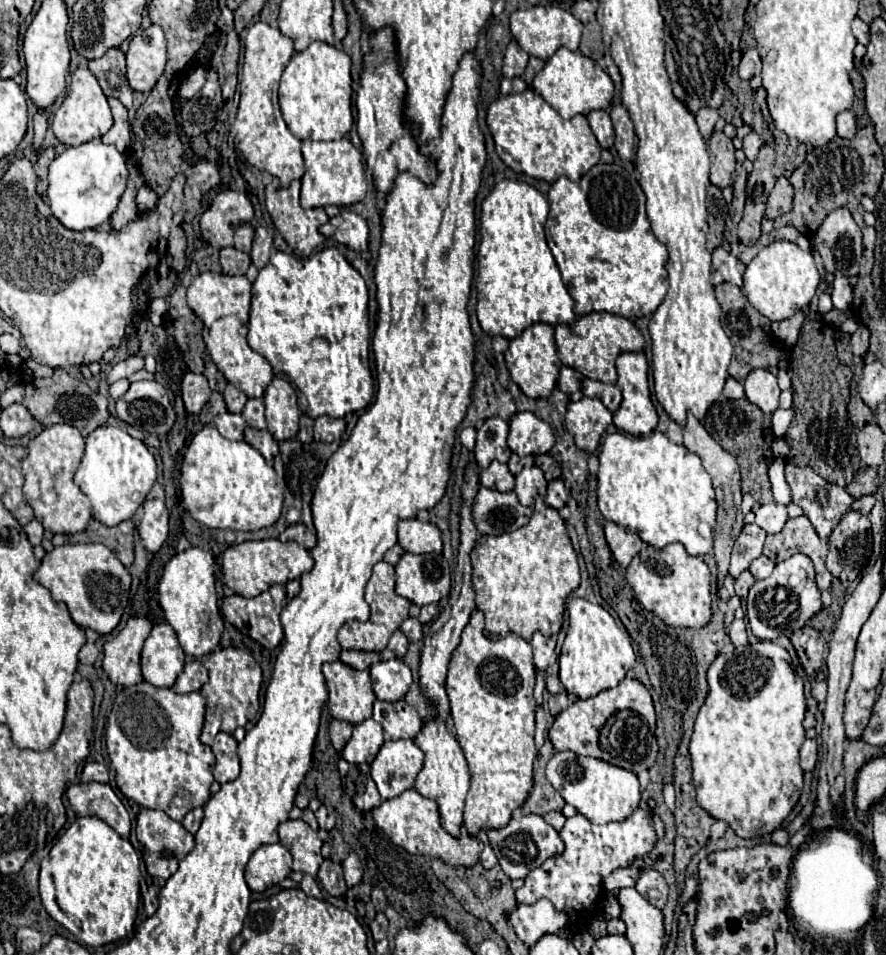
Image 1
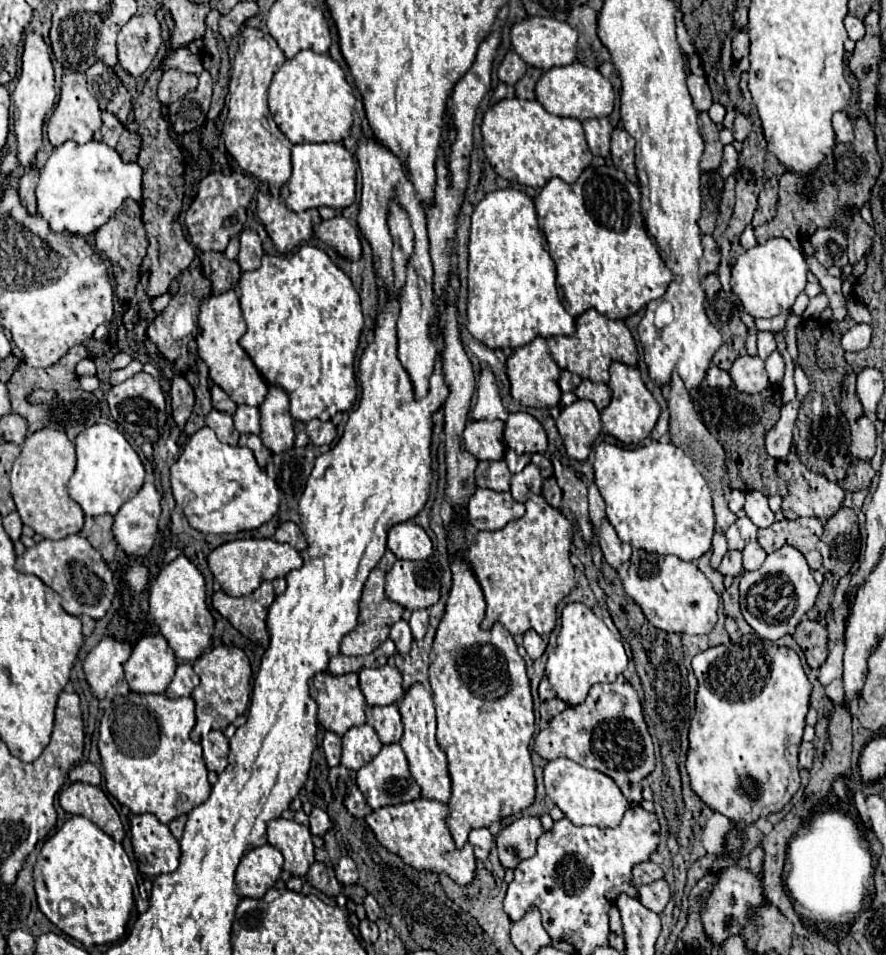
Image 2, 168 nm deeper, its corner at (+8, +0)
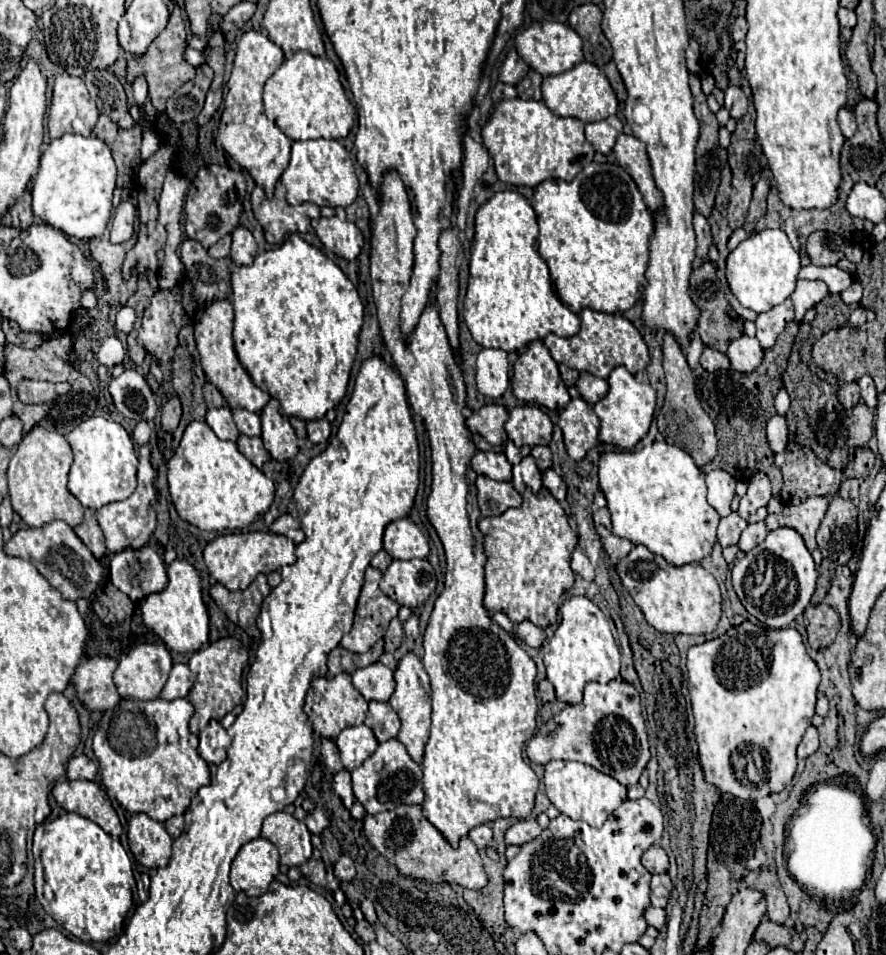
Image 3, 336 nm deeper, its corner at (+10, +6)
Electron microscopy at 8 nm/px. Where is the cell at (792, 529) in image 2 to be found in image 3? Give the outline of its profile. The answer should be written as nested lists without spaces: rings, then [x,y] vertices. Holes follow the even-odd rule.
[[[812,496],[798,506],[784,506],[780,514],[768,514],[766,526],[768,530],[776,530],[780,526],[790,526],[798,530],[808,546],[808,550],[817,548],[816,533],[818,526],[828,510],[830,496]]]

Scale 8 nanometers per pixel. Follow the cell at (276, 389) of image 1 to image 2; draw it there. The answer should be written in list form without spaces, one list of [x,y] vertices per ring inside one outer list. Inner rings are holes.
[[[270,386],[260,404],[260,438],[270,452],[284,452],[294,444],[294,420],[290,416],[290,400],[284,390]]]

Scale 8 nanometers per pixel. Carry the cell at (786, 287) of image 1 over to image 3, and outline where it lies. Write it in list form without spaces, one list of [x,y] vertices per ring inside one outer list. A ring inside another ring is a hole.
[[[762,230],[740,242],[726,258],[726,278],[732,294],[744,308],[754,312],[768,312],[782,304],[796,288],[800,272],[800,256],[792,248],[782,230]]]

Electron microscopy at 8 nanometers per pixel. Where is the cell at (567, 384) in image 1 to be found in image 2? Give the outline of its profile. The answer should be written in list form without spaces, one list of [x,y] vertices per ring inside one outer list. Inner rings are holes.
[[[568,370],[560,372],[560,390],[562,392],[572,392],[576,388],[576,384],[578,384],[578,378],[572,372],[568,372]]]

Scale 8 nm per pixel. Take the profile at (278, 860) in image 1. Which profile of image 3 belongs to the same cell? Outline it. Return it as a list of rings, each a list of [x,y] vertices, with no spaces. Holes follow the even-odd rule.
[[[256,838],[250,840],[248,844],[244,844],[236,858],[232,860],[232,868],[230,868],[230,884],[236,892],[246,892],[248,896],[262,896],[268,890],[268,884],[277,876],[280,868],[280,852],[274,844],[270,844],[266,838]]]

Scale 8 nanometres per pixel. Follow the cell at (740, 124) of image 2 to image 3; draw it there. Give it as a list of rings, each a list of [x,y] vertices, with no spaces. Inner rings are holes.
[[[730,84],[730,86],[724,90],[724,94],[726,94],[724,106],[730,110],[730,116],[736,118],[736,120],[740,120],[740,118],[746,114],[746,106],[748,106],[748,100],[746,100],[744,92],[742,92],[738,86]]]

